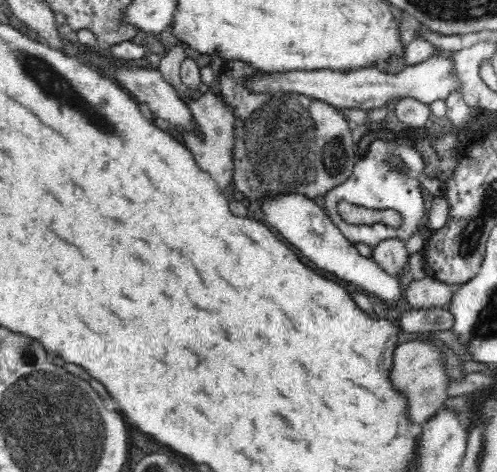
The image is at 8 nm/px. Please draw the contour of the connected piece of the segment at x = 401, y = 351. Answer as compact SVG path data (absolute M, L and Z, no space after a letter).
M405 342L397 346L396 360L392 372L393 384L409 397L409 414L418 424L426 424L442 410L448 398L448 374L446 358L442 350L428 342Z

